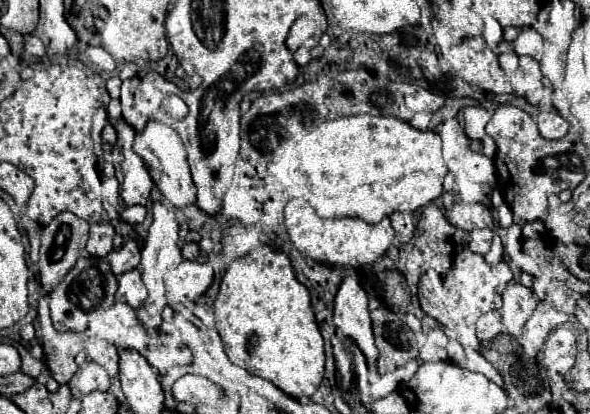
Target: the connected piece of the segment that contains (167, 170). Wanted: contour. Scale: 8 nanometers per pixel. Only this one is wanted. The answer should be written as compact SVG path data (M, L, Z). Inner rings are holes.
M147 121L145 129L137 129L135 153L141 157L141 161L145 161L145 167L149 169L149 175L153 177L153 183L159 187L163 197L187 213L193 229L201 229L201 225L207 221L207 215L193 205L195 203L195 187L191 183L187 151L185 151L185 145L183 145L179 133L161 121Z

